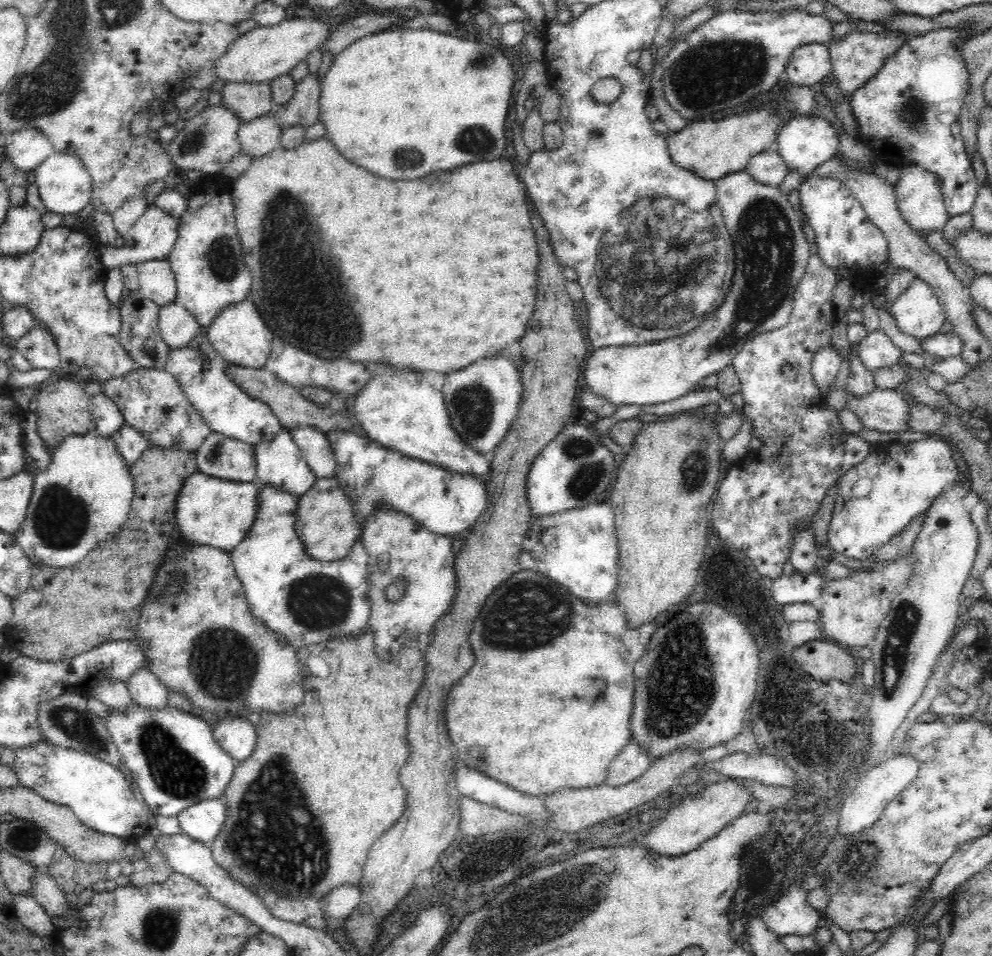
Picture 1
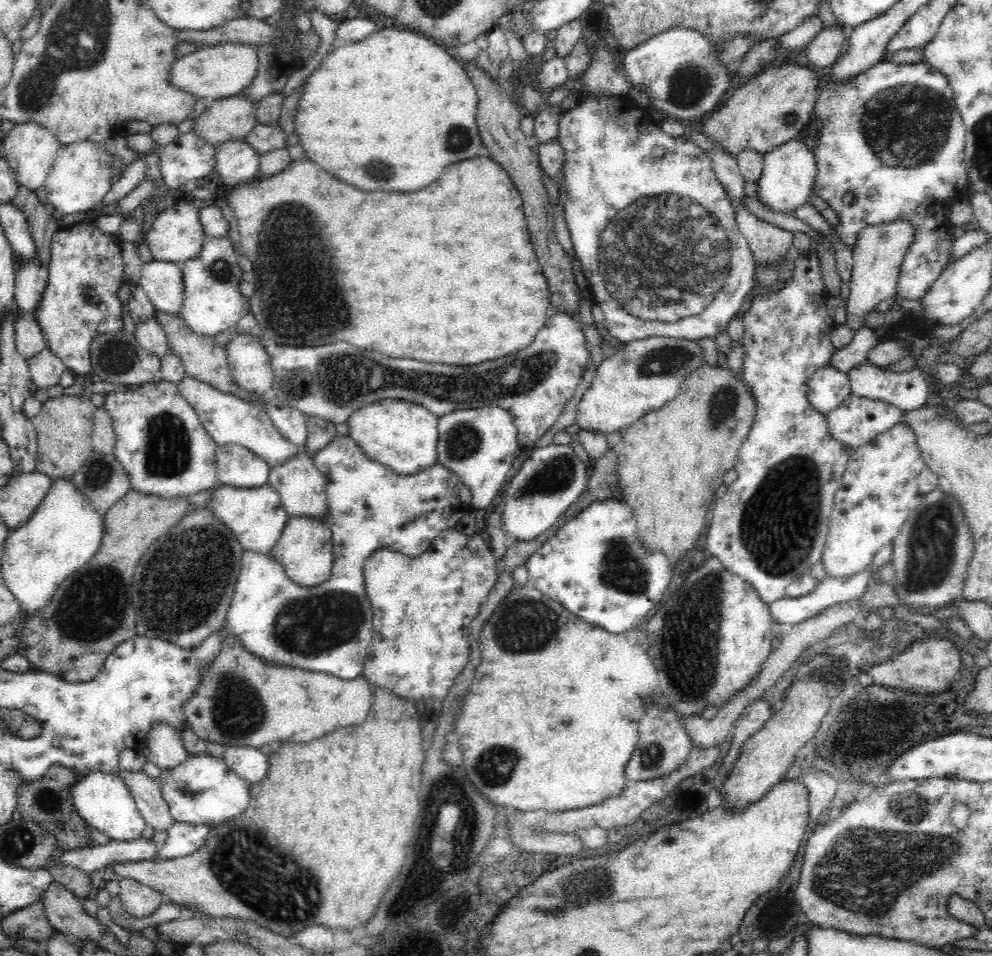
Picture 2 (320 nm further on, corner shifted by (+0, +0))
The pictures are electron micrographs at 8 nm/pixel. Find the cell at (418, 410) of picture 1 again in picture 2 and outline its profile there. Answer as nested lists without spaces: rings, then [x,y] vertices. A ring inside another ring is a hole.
[[[384,399],[353,412],[347,420],[347,435],[370,460],[410,476],[437,463],[438,419],[416,403]]]

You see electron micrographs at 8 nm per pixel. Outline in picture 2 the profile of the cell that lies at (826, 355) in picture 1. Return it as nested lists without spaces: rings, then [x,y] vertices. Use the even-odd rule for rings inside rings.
[[[825,365],[812,374],[806,398],[814,411],[828,414],[837,409],[850,395],[851,385],[847,374]]]

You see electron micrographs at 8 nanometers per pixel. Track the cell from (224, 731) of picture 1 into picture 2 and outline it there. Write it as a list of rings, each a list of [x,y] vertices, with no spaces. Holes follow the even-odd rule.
[[[231,747],[224,749],[225,763],[248,786],[264,781],[268,774],[268,757],[254,747]]]

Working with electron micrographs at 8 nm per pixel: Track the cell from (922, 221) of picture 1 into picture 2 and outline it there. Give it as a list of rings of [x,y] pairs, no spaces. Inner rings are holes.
[[[892,221],[862,230],[853,249],[853,266],[849,282],[849,296],[846,298],[846,321],[854,334],[864,328],[867,315],[876,309],[882,300],[891,300],[895,296],[900,262],[904,252],[914,242],[915,229],[908,221]]]

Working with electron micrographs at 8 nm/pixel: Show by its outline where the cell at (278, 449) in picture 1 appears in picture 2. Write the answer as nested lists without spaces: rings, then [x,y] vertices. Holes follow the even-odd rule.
[[[304,452],[298,453],[280,466],[269,468],[268,484],[271,484],[280,495],[282,506],[290,517],[310,517],[310,519],[326,519],[327,492],[326,479],[318,470],[310,457]]]

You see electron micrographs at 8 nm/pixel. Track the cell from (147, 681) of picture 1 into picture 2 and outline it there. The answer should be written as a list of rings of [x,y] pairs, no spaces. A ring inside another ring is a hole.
[[[166,724],[154,725],[150,729],[145,738],[143,753],[147,760],[163,772],[181,765],[189,755],[182,745],[178,731],[172,725]]]

